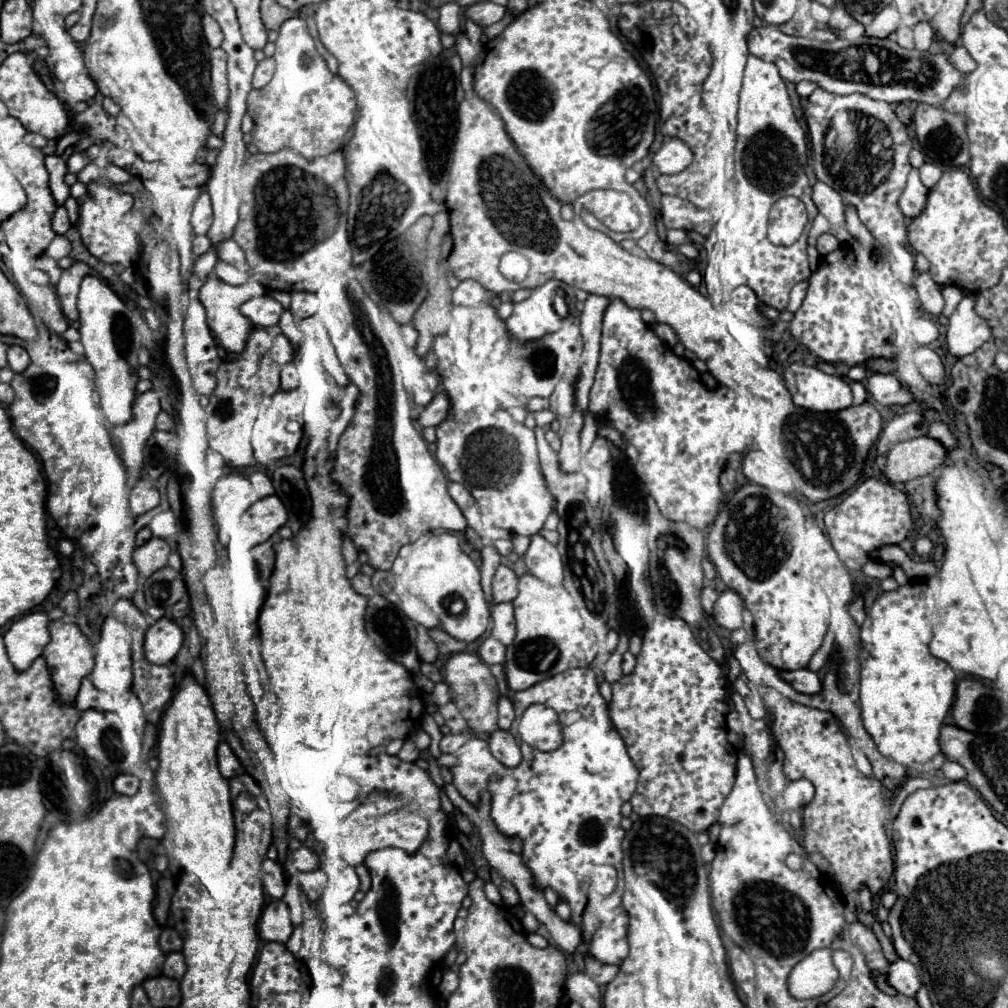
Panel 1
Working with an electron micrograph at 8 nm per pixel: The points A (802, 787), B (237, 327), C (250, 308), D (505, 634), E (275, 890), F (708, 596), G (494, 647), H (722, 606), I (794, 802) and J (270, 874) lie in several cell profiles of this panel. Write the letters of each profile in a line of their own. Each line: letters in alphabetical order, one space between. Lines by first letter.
A I
B
C
D
E J
F
G
H

